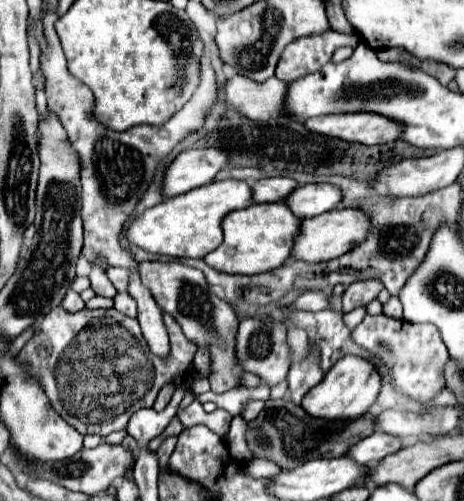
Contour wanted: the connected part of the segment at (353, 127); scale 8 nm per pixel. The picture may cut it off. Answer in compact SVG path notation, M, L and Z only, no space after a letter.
M331 114L325 118L309 118L305 128L321 136L365 146L387 144L401 136L401 126L379 114Z

